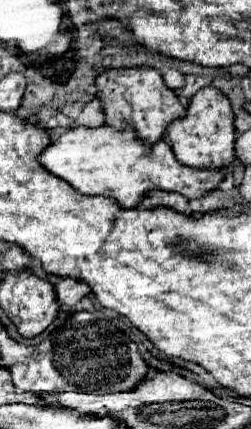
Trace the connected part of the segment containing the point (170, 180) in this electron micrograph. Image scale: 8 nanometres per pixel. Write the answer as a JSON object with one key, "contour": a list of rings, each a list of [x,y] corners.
{"contour":[[[131,126],[123,130],[99,128],[69,128],[51,146],[47,146],[39,162],[55,176],[69,182],[75,190],[89,196],[111,196],[123,208],[137,208],[145,192],[153,188],[165,188],[167,192],[179,192],[185,198],[201,198],[215,190],[227,176],[229,168],[191,168],[181,164],[165,138],[155,142],[155,146],[145,146],[143,140]]]}

